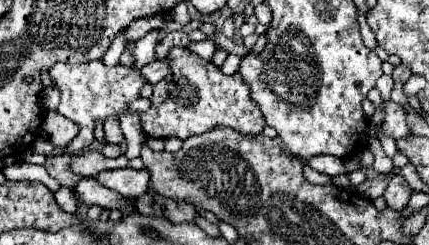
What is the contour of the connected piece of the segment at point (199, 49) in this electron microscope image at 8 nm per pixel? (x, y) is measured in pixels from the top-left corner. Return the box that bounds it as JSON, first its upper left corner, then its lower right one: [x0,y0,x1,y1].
[187,37,215,61]

